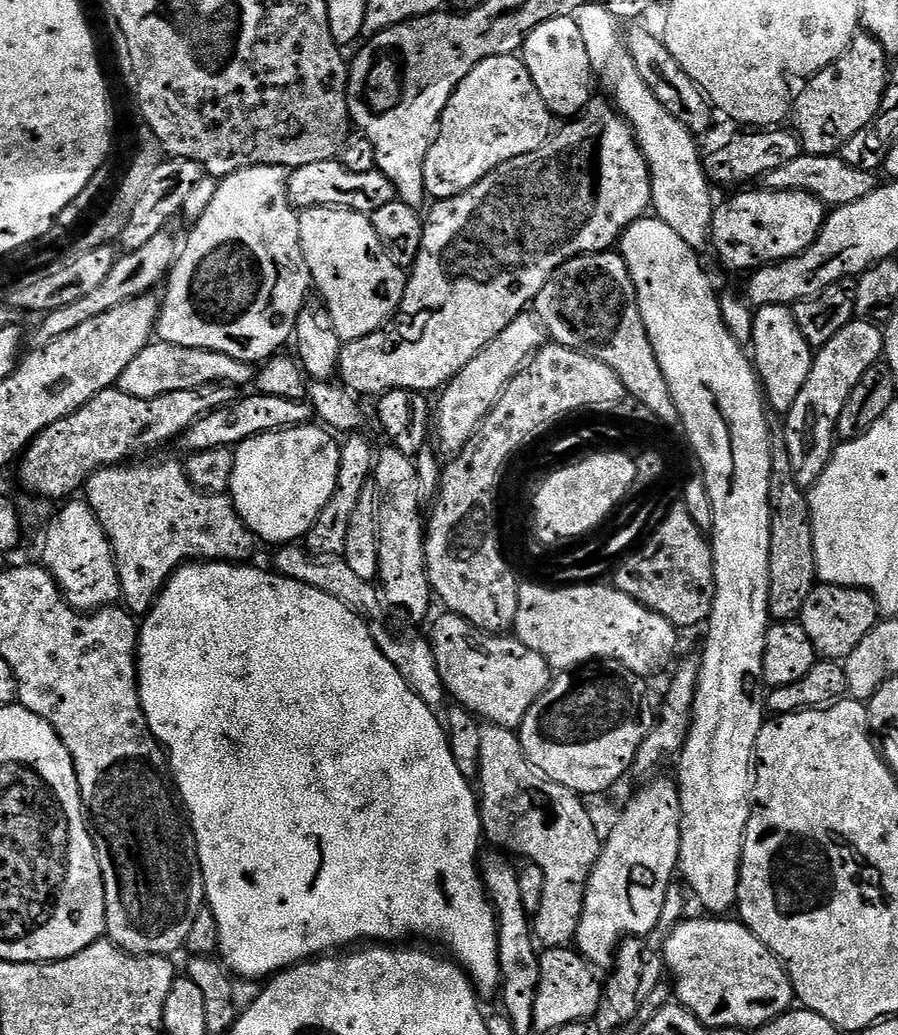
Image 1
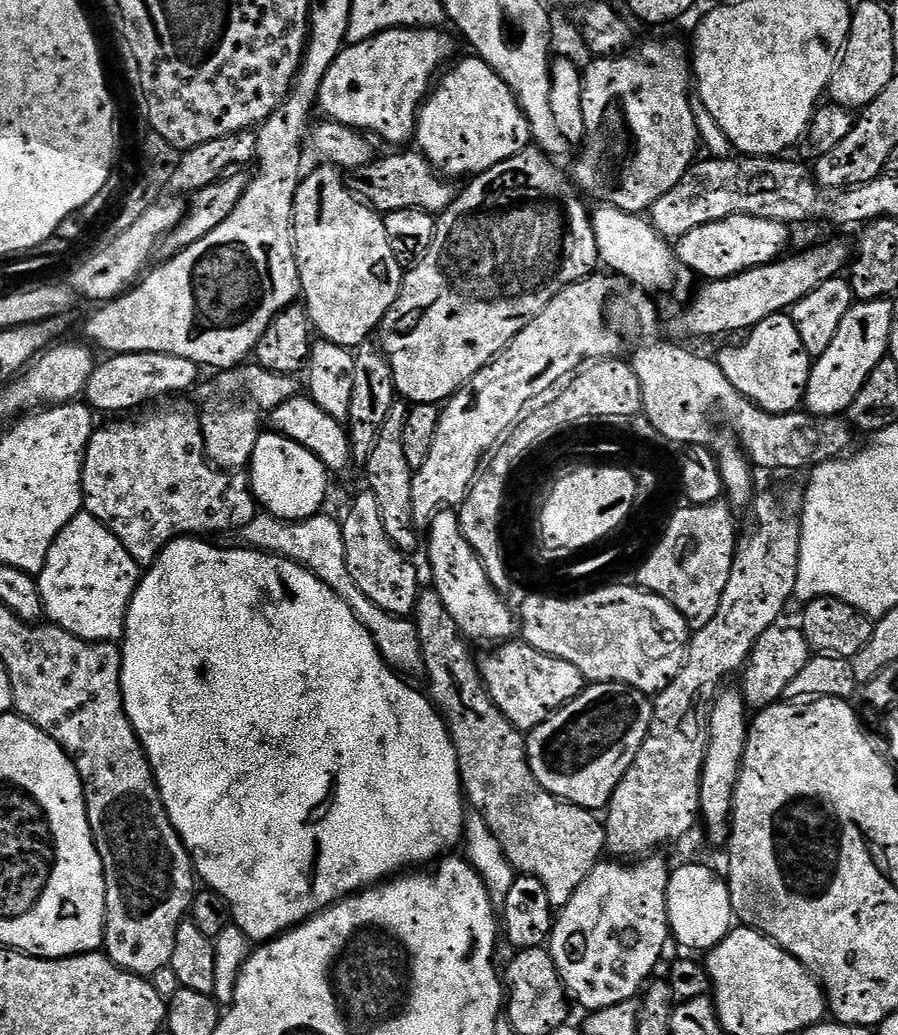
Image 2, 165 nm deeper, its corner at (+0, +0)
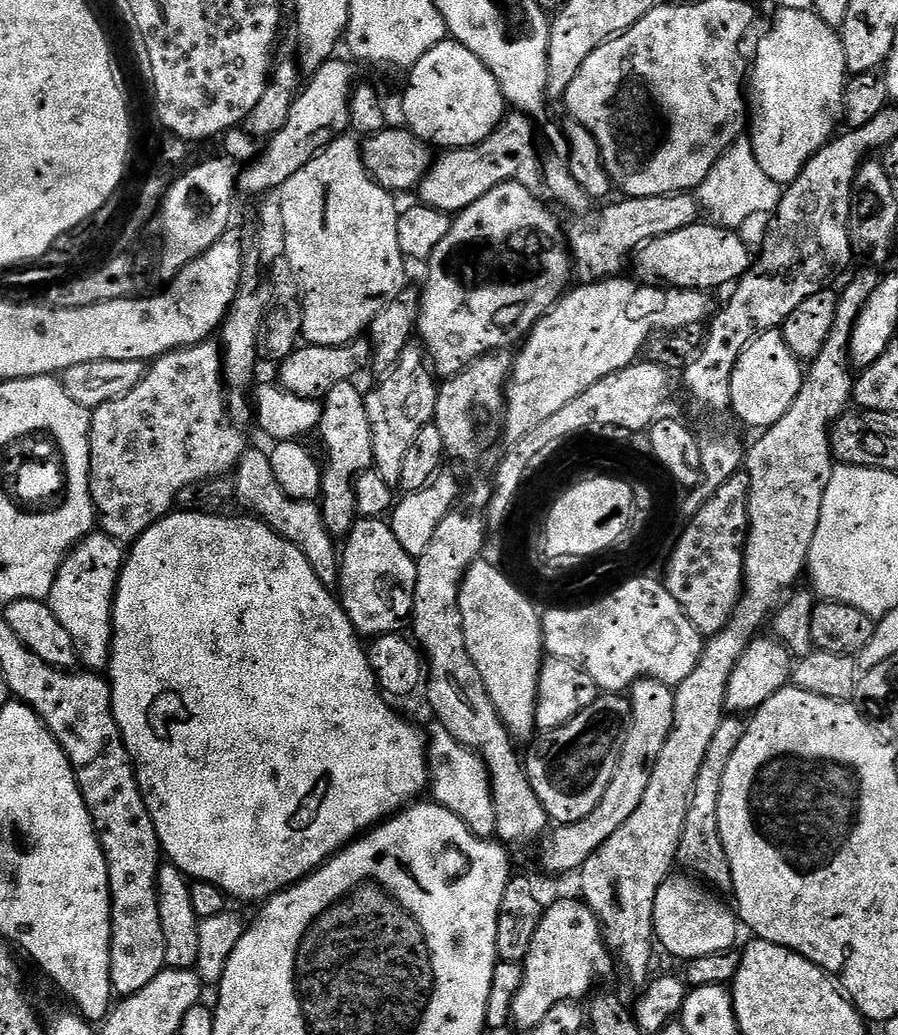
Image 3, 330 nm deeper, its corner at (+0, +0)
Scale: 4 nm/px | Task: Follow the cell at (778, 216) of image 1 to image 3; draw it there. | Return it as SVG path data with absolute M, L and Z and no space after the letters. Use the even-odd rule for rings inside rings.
M697 222L682 230L674 230L674 234L654 238L635 253L634 264L636 260L637 266L648 275L645 277L669 288L713 290L723 284L732 286L751 268L754 259L740 234L711 222Z

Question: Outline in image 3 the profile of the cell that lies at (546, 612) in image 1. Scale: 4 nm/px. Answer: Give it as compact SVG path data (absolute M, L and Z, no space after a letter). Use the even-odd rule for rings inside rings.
M637 580L627 583L627 588L584 612L567 612L548 608L543 613L540 625L544 631L544 650L548 656L557 656L574 662L590 678L594 678L597 689L604 694L624 694L639 680L657 680L669 686L681 684L698 666L698 658L704 649L704 640L690 618L674 602L661 581Z

